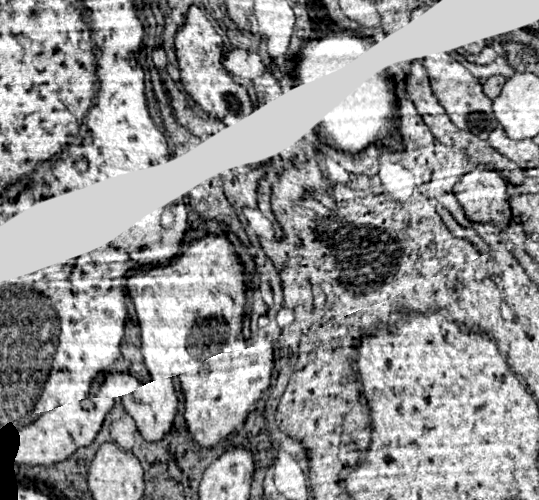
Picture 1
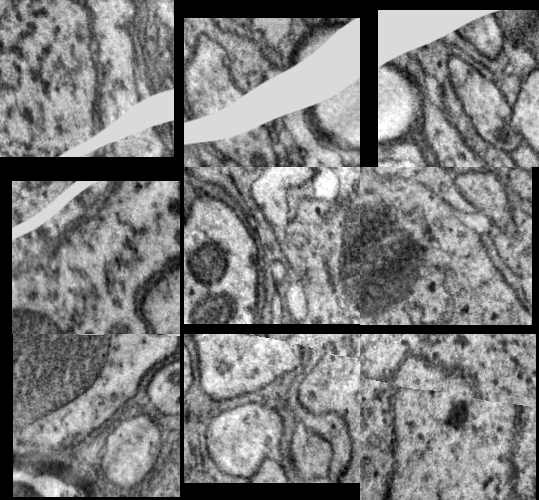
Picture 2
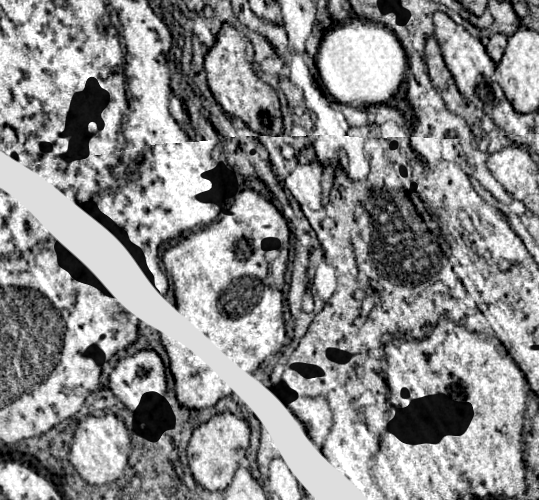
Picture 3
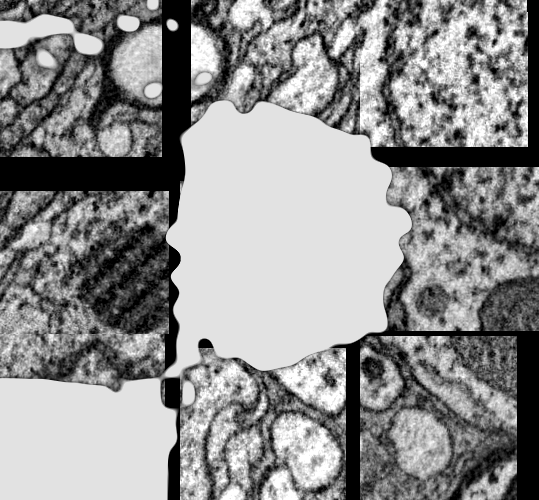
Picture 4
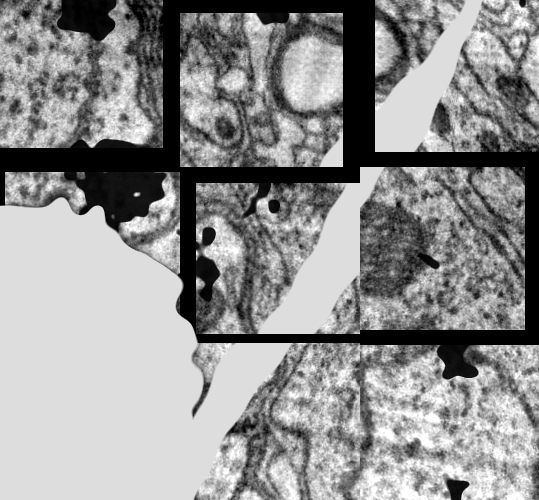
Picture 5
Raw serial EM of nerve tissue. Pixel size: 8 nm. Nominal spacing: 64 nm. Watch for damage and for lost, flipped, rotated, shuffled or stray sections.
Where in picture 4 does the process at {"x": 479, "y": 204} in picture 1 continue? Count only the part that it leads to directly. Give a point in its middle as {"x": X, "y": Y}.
{"x": 30, "y": 196}

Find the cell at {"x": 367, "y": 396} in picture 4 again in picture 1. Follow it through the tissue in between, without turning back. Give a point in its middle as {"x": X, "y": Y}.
{"x": 151, "y": 399}

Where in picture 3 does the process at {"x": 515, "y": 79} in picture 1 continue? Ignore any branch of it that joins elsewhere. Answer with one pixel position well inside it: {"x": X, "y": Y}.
{"x": 530, "y": 69}

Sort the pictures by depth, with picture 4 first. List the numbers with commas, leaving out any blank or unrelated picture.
4, 2, 3, 5, 1

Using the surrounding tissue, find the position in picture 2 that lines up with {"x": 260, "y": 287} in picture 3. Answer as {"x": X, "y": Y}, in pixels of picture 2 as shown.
{"x": 229, "y": 306}

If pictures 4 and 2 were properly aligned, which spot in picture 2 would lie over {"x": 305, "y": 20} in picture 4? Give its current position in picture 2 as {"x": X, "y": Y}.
{"x": 218, "y": 28}

